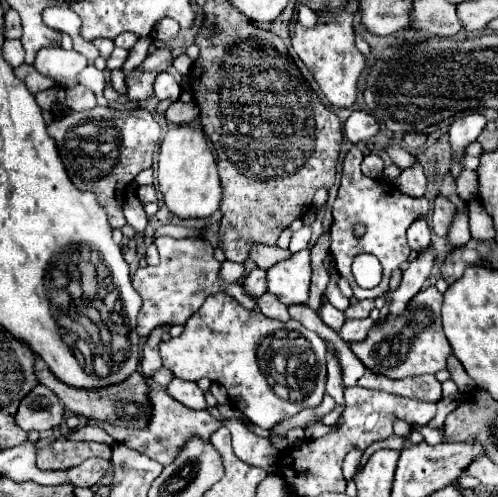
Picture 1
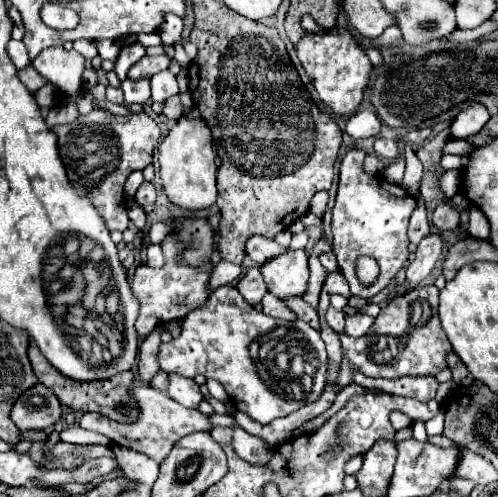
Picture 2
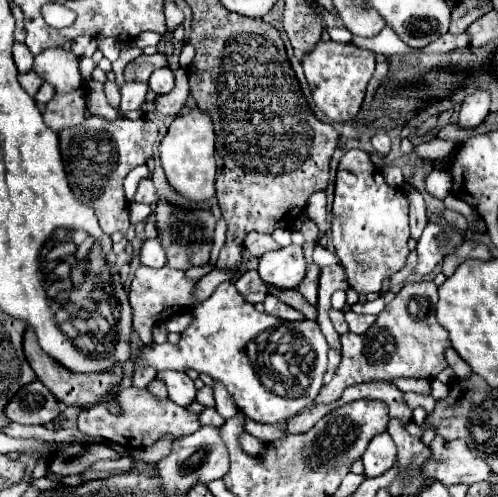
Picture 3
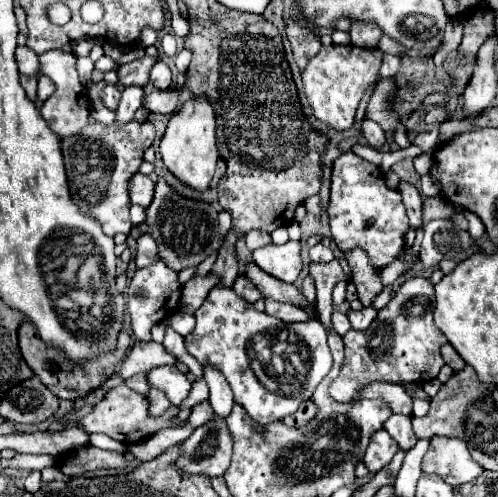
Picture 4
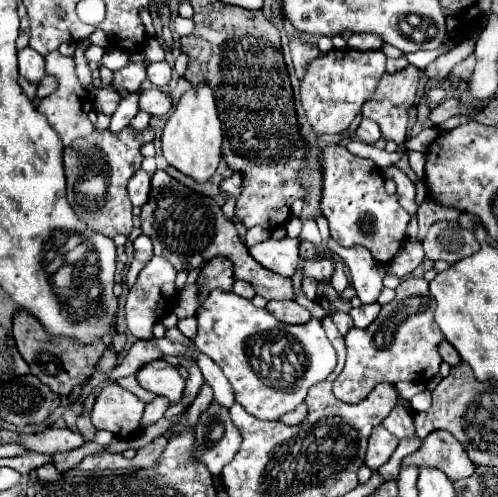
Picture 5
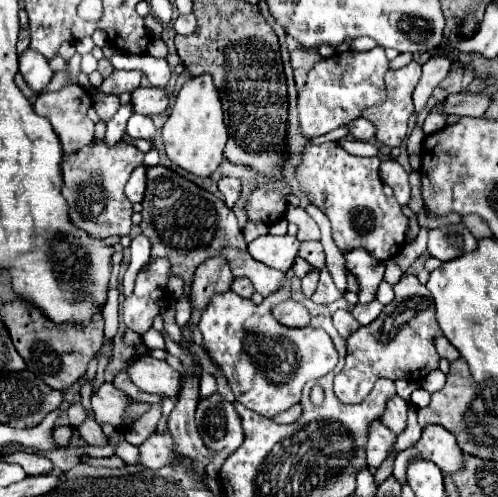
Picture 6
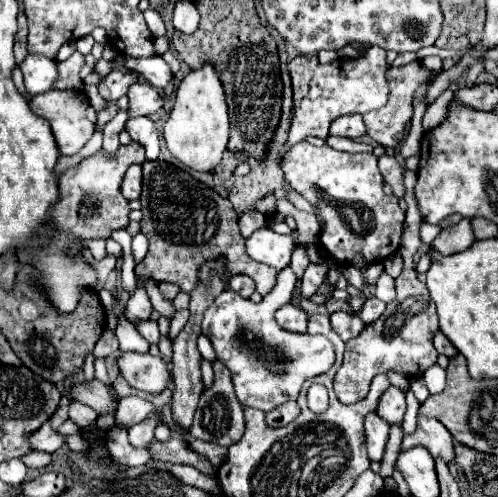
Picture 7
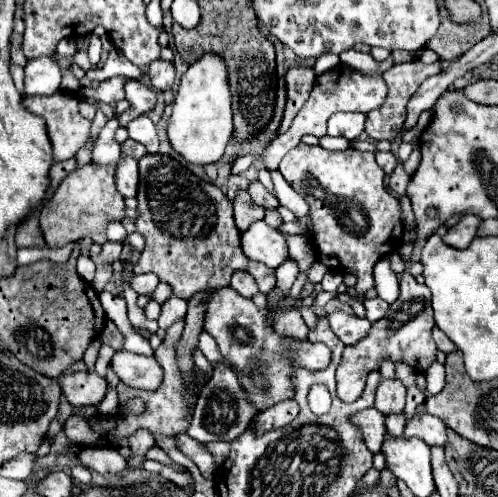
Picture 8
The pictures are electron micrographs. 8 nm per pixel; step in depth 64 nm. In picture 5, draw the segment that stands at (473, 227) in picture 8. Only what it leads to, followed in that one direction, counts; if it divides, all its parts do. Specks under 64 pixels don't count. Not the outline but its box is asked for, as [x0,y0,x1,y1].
[424,222,480,264]

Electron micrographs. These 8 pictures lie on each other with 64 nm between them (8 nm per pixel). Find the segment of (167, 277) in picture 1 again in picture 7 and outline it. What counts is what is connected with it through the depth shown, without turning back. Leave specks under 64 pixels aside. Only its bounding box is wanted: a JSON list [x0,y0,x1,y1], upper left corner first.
[126,284,152,322]

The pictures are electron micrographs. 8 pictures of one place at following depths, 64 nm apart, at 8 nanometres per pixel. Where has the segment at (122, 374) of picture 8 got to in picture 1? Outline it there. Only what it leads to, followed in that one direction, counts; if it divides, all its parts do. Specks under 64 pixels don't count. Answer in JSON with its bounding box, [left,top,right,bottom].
[166,378,206,410]

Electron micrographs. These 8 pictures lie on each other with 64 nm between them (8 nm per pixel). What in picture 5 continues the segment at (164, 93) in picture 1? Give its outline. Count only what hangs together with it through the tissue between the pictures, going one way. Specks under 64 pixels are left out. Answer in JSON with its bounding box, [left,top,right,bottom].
[146,62,172,88]

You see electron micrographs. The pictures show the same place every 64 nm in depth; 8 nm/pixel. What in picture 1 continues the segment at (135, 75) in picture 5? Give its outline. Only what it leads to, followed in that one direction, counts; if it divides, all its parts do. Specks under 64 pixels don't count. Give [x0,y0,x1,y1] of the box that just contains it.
[140,48,172,72]

